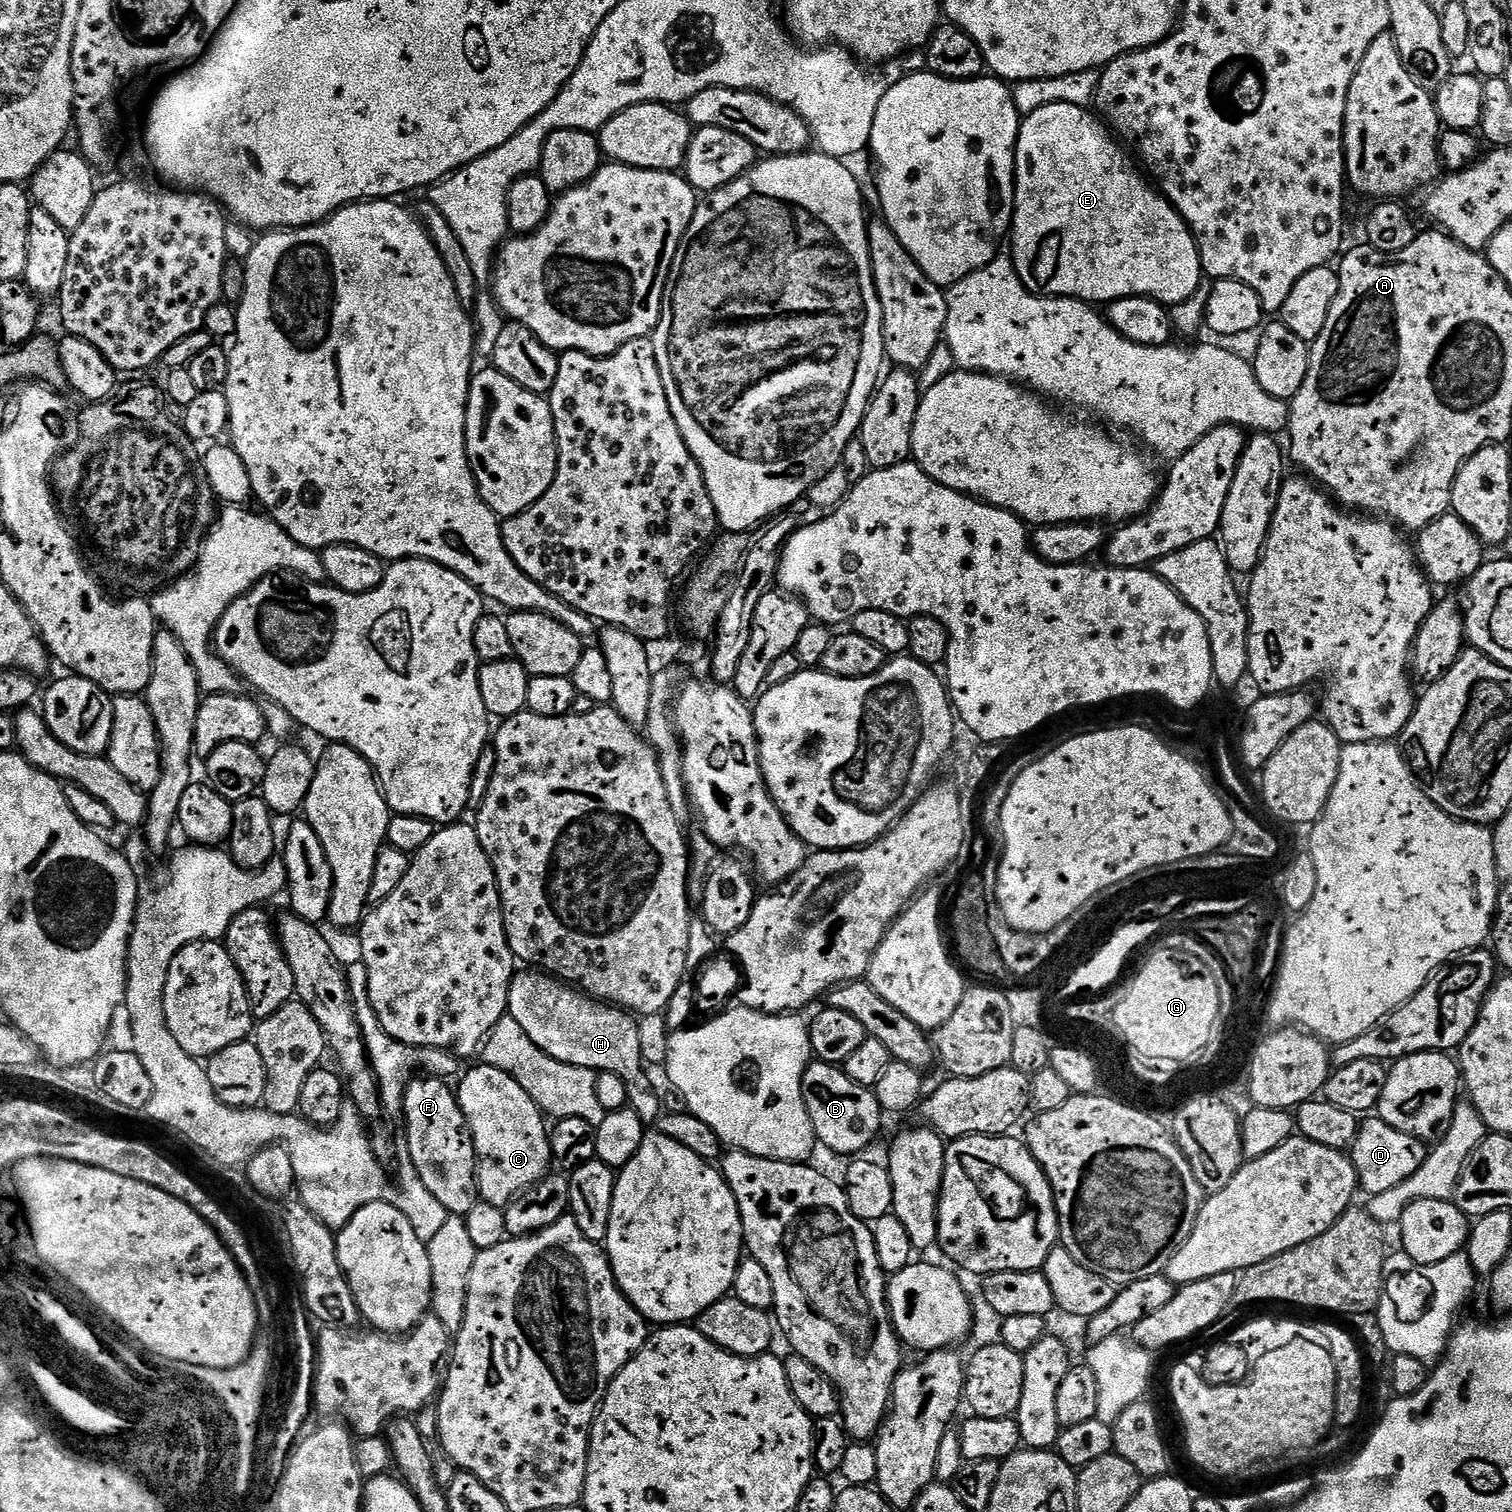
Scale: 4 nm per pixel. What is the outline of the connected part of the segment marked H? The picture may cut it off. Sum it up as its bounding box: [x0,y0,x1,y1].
[507,971,664,1126]

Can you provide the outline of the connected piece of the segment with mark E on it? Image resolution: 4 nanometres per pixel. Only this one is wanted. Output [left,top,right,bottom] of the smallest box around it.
[1010,104,1205,306]

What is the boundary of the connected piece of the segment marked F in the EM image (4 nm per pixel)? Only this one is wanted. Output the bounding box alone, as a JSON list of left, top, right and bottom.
[403,1078,481,1217]

